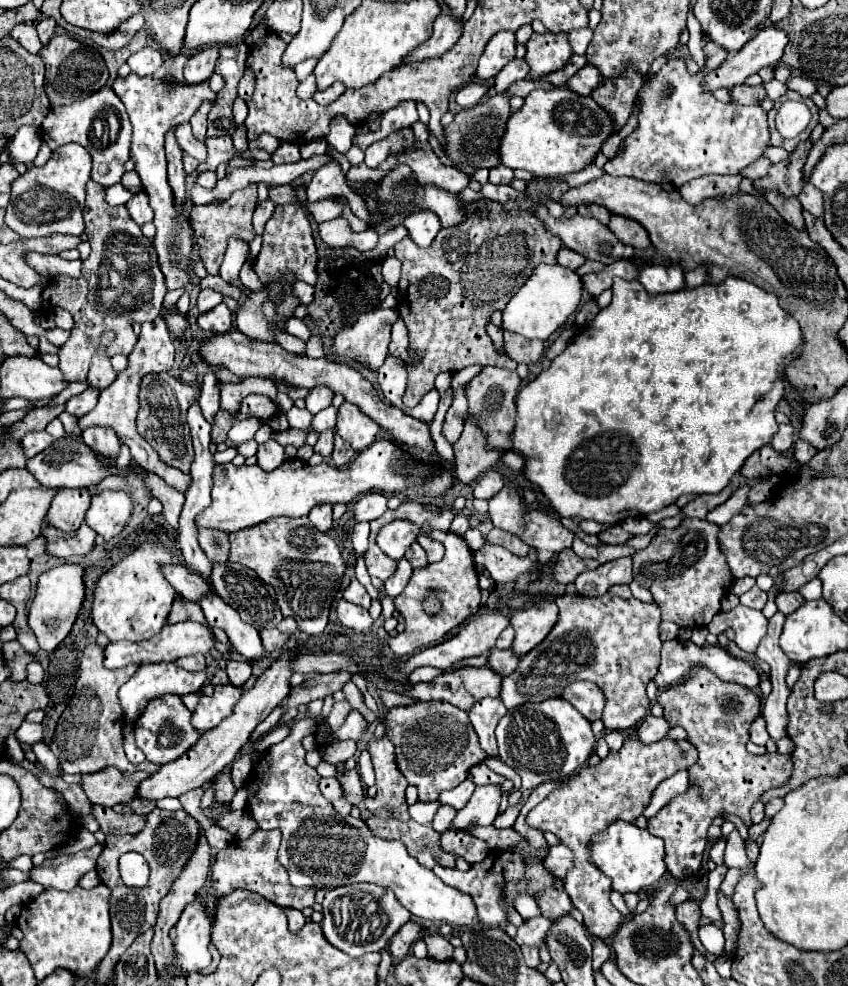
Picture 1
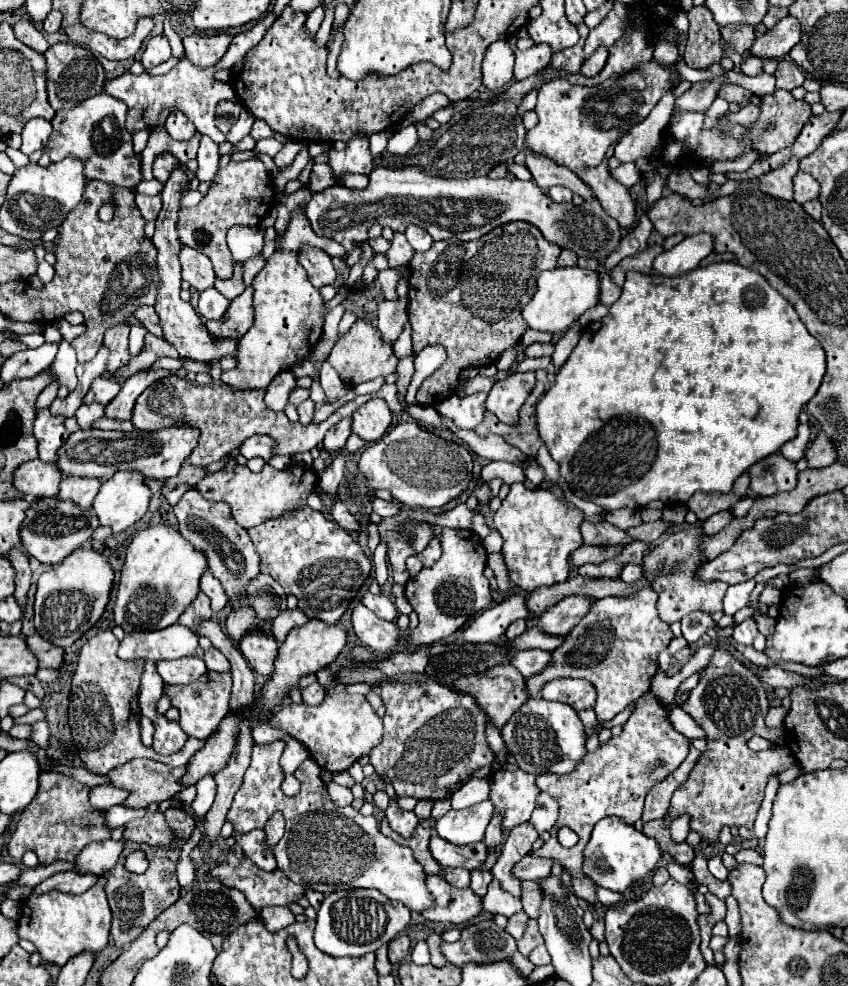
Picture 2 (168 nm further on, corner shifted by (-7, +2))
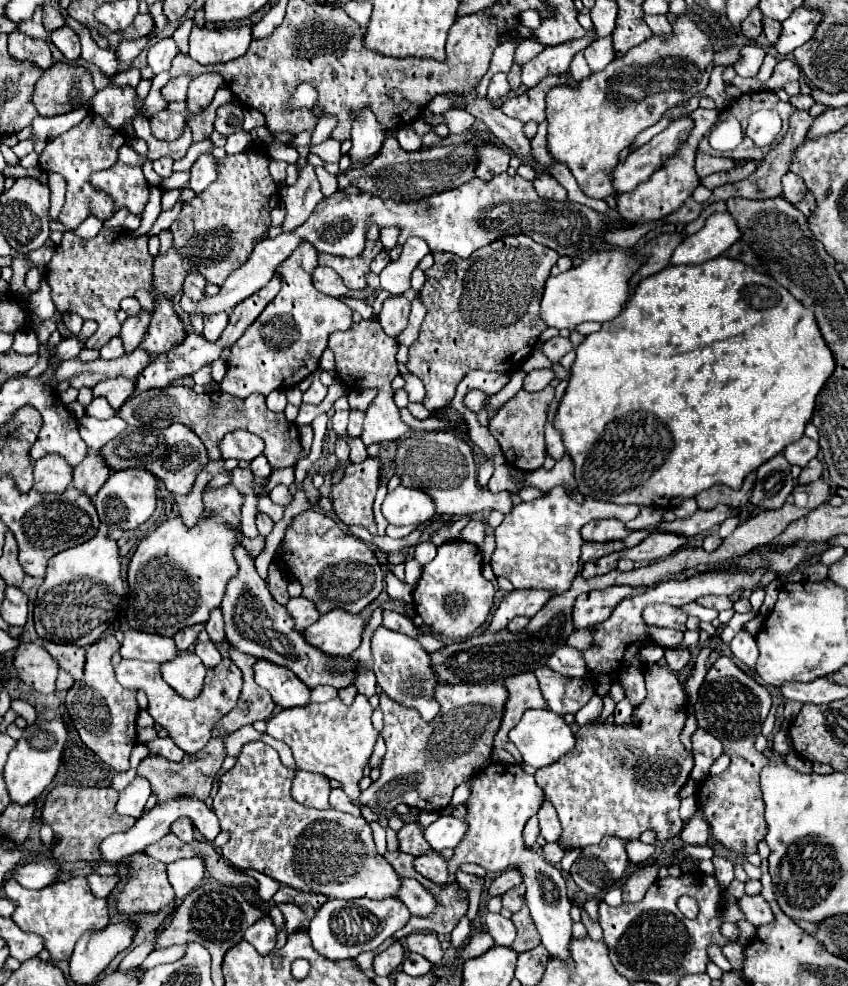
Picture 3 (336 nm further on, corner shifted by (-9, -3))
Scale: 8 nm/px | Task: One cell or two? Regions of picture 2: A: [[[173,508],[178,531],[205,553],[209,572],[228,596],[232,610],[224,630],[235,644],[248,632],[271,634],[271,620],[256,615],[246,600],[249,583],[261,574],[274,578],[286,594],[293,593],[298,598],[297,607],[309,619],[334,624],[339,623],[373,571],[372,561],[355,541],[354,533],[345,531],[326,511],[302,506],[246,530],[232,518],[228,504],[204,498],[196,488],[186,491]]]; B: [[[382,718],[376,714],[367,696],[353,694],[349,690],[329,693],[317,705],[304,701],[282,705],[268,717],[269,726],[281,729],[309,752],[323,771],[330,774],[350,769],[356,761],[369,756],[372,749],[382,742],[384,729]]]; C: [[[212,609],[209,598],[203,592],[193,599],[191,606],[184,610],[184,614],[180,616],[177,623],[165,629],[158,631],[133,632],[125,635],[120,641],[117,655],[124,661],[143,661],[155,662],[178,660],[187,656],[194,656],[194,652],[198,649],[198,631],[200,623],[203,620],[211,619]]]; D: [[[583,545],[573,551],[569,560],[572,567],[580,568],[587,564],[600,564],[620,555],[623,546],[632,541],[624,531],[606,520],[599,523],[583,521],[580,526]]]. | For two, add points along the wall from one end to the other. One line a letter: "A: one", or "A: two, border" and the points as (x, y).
A: two, border (248, 530), (249, 539), (258, 555), (258, 570), (260, 574)
B: one
C: two, border (177, 623), (180, 622), (197, 634)
D: two, border (583, 544), (620, 544), (622, 546)

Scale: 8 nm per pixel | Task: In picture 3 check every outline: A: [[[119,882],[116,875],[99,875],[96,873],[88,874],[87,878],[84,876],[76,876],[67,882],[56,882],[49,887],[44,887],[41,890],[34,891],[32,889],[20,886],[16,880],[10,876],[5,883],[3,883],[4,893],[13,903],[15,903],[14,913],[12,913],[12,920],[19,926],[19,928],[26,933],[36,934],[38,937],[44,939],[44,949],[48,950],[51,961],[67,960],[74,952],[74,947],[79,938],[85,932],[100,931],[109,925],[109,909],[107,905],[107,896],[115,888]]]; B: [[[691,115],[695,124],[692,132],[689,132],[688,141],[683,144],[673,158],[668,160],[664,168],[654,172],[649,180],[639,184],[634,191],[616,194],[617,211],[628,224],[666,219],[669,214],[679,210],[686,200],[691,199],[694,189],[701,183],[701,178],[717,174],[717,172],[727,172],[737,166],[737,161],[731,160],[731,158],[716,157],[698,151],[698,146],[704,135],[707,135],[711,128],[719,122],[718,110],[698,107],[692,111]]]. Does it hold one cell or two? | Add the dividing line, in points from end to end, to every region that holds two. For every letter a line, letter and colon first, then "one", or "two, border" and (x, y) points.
A: two, border (87, 878), (86, 881), (90, 890), (98, 897), (105, 899)
B: two, border (697, 150), (694, 156), (694, 170), (700, 178)

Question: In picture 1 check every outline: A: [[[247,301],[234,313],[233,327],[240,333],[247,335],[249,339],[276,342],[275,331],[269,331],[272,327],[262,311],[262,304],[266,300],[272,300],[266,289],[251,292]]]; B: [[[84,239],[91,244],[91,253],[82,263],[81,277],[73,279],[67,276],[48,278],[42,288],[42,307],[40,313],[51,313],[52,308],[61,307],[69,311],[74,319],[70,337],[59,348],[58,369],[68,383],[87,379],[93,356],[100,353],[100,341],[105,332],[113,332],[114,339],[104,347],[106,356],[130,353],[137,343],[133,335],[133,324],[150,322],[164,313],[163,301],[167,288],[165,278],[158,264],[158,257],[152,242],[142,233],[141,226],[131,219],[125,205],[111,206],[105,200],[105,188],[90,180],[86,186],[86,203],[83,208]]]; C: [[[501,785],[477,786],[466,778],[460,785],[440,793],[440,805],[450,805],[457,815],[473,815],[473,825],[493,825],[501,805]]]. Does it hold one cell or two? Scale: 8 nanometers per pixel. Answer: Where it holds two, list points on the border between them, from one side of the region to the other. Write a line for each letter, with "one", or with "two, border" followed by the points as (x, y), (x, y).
A: one
B: one
C: two, border (477, 786), (472, 792), (470, 799), (457, 811)

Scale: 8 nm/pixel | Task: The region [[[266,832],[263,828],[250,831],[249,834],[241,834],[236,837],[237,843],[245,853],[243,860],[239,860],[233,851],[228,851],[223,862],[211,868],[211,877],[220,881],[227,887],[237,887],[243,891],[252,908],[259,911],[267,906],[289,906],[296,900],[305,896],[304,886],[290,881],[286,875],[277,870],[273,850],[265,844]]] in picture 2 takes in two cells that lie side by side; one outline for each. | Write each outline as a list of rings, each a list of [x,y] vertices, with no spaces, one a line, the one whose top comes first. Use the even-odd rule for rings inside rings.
[[[263,828],[250,831],[249,834],[241,834],[236,837],[237,843],[242,847],[245,856],[250,858],[259,869],[273,872],[277,870],[273,850],[265,844],[266,832]]]
[[[228,851],[224,861],[211,868],[211,875],[227,887],[237,887],[243,891],[247,901],[257,911],[267,906],[289,906],[305,896],[304,886],[293,883],[286,875],[281,874],[280,870],[268,872],[259,869],[247,856],[239,860],[233,851]]]

